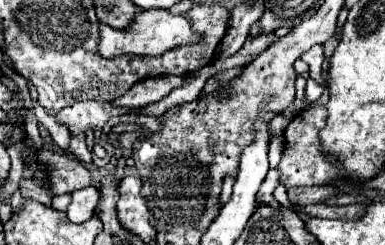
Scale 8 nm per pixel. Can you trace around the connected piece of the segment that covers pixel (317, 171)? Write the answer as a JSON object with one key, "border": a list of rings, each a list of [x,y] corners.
{"border":[[[311,105],[307,111],[301,111],[295,115],[285,129],[285,151],[277,165],[277,171],[281,175],[279,183],[287,189],[291,187],[313,187],[313,185],[325,185],[329,181],[339,181],[343,177],[343,171],[337,169],[323,157],[319,149],[319,131],[323,129],[327,119],[327,109],[321,105]]]}

